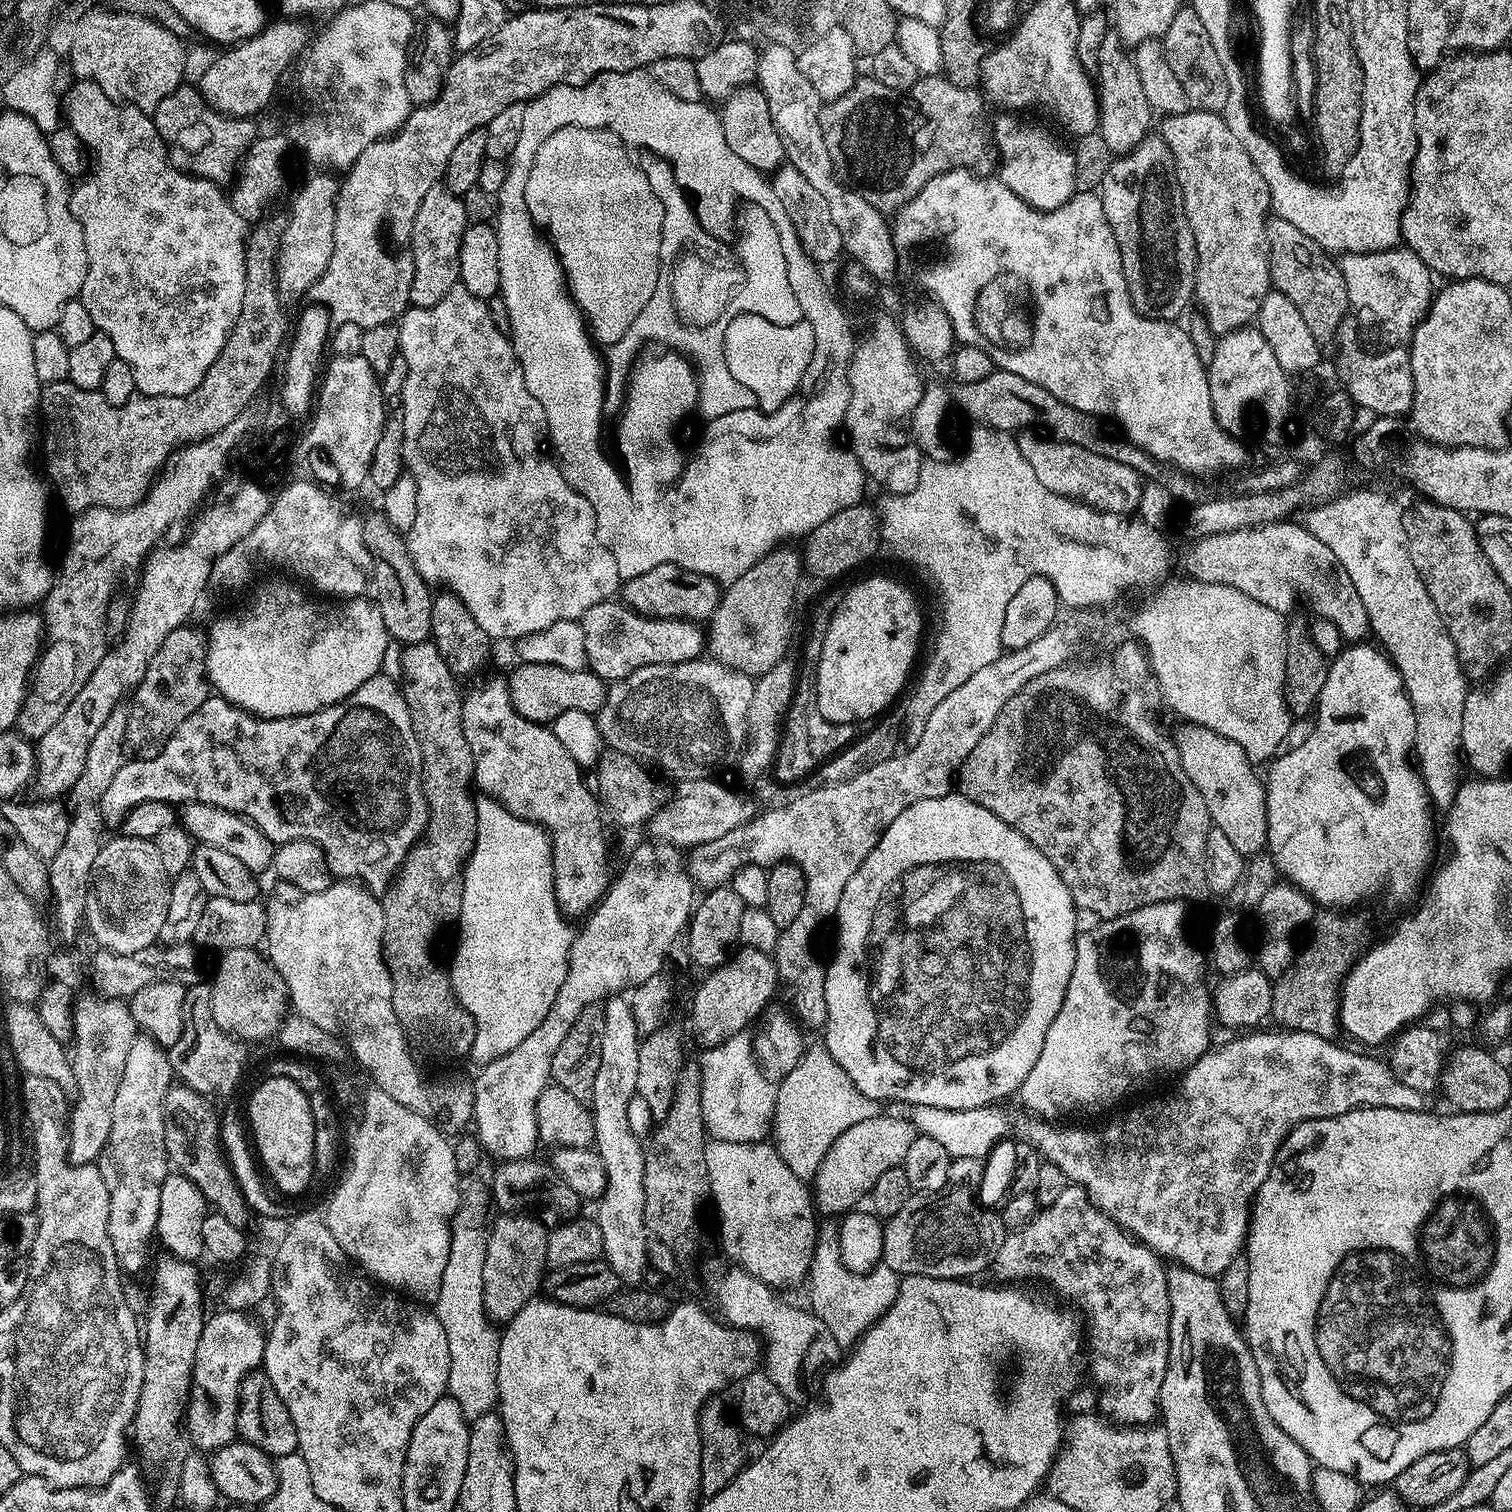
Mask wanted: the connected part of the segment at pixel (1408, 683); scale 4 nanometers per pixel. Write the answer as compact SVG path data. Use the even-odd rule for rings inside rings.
M1348 492L1336 496L1325 503L1317 503L1315 506L1309 507L1302 523L1305 528L1310 530L1310 534L1314 534L1314 538L1318 538L1318 542L1324 542L1334 554L1334 558L1340 564L1340 568L1348 575L1354 590L1358 592L1358 598L1362 600L1362 606L1366 608L1366 614L1370 618L1370 632L1378 641L1379 647L1387 652L1392 658L1396 669L1400 671L1400 677L1404 683L1404 691L1408 693L1408 700L1412 703L1414 710L1414 722L1416 723L1416 743L1414 745L1414 764L1420 773L1421 780L1424 781L1424 788L1428 792L1428 799L1437 809L1447 810L1451 808L1452 803L1456 801L1456 795L1462 783L1462 775L1460 776L1460 764L1462 768L1462 749L1460 747L1460 739L1462 738L1462 706L1466 706L1466 698L1468 697L1469 681L1466 679L1464 669L1460 667L1460 659L1456 653L1456 647L1451 641L1450 634L1447 633L1446 626L1442 622L1442 618L1438 614L1438 610L1434 606L1434 602L1427 593L1426 586L1422 582L1422 578L1414 570L1414 562L1410 562L1410 551L1407 550L1407 534L1403 532L1403 514L1401 505L1396 505L1388 496L1383 496L1380 492Z

